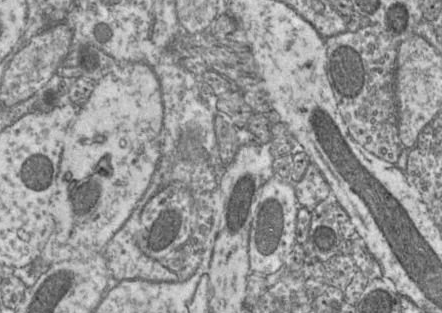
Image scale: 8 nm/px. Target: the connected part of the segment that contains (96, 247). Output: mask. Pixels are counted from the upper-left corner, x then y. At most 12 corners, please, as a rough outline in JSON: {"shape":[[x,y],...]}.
{"shape":[[118,62],[67,125],[34,267],[103,253],[160,160],[160,82]]}

